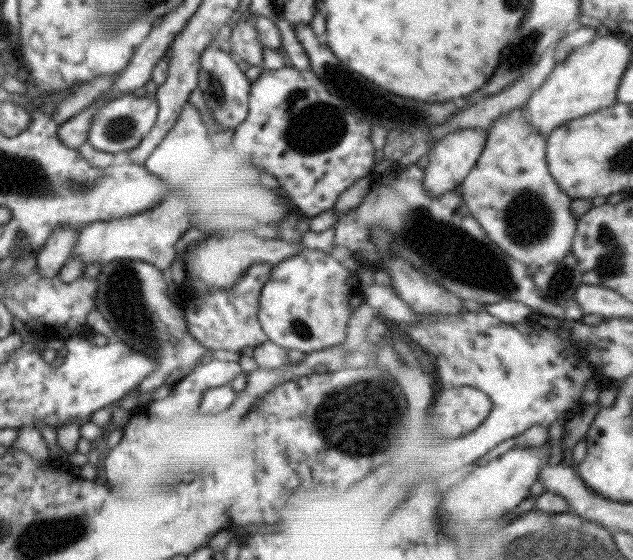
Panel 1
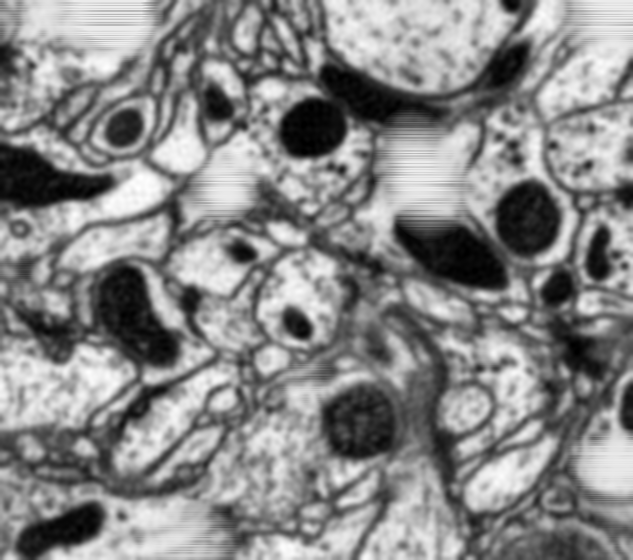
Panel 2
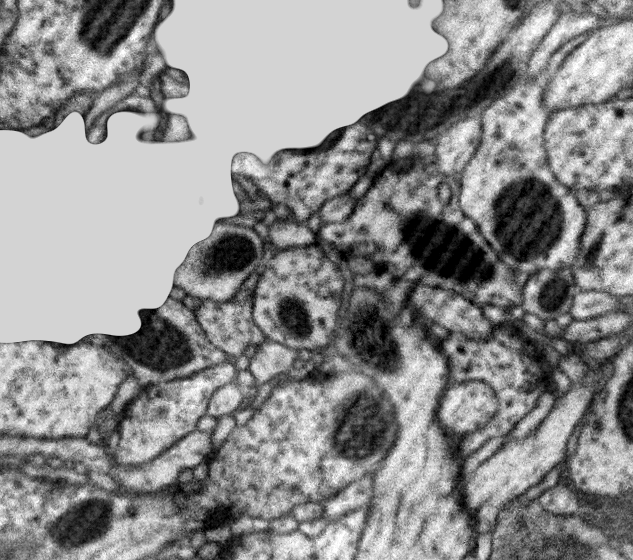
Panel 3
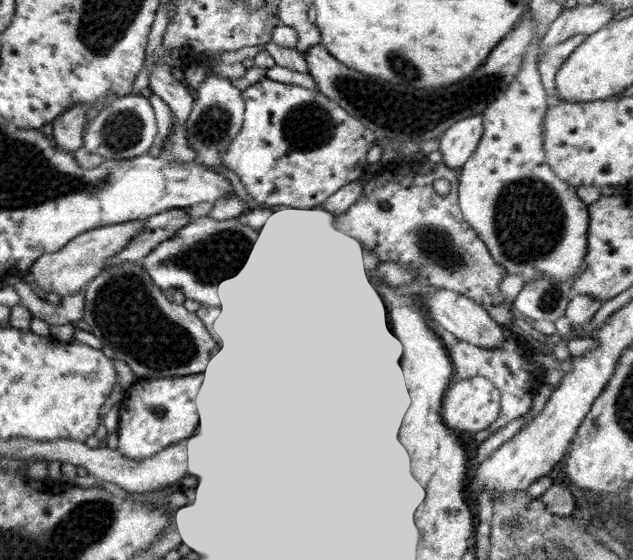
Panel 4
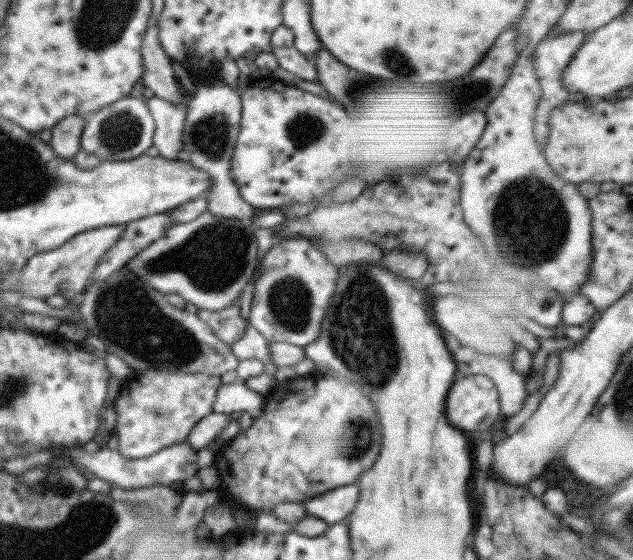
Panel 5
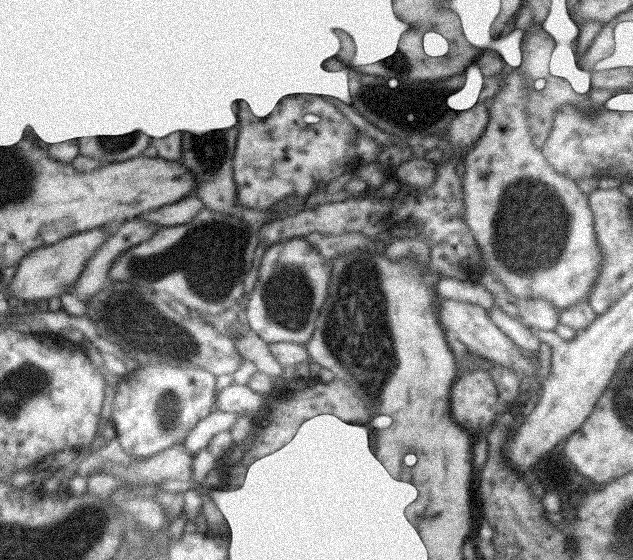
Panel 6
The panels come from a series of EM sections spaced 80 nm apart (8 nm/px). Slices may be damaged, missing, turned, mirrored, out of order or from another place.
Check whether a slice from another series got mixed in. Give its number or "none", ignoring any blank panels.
none

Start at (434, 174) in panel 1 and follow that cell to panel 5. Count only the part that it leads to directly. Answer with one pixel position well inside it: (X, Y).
(460, 139)

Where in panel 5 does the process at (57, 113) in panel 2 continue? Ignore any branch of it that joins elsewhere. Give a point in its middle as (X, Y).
(66, 137)

